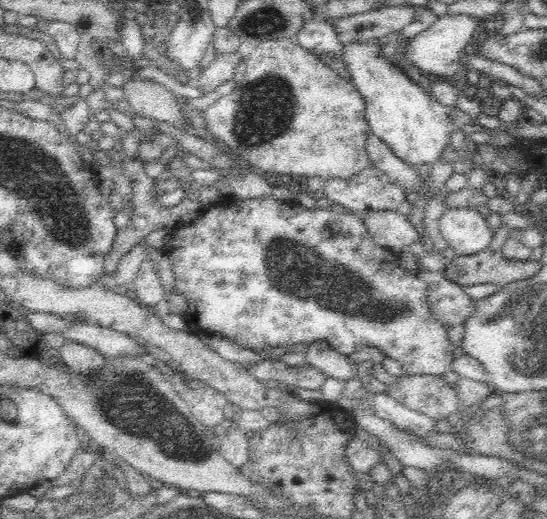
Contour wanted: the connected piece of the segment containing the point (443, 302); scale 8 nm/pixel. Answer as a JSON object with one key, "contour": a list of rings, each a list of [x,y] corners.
{"contour":[[[419,269],[416,274],[427,283],[428,306],[434,318],[446,327],[463,325],[474,312],[474,300],[464,292],[462,286],[446,279],[439,272]]]}

